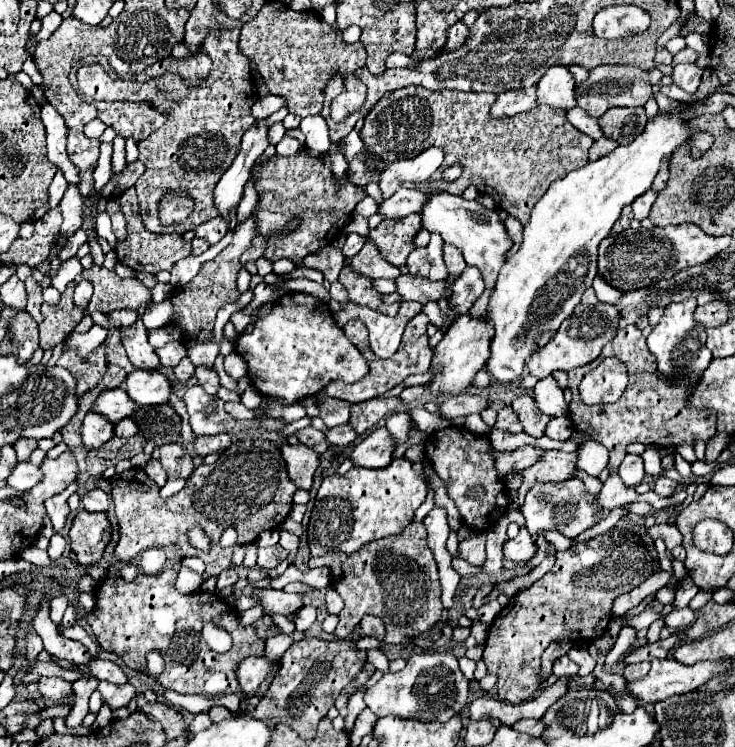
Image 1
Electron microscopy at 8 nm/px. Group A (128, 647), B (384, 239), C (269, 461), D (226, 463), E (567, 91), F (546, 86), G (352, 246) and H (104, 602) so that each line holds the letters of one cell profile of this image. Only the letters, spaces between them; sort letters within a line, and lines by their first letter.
A H
B
C D
E F
G

